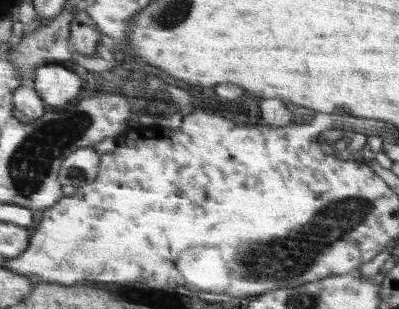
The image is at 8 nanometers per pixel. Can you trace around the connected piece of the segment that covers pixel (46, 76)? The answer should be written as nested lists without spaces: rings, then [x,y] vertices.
[[[49,63],[37,67],[31,83],[41,100],[51,106],[63,106],[81,90],[81,78],[64,64]]]

